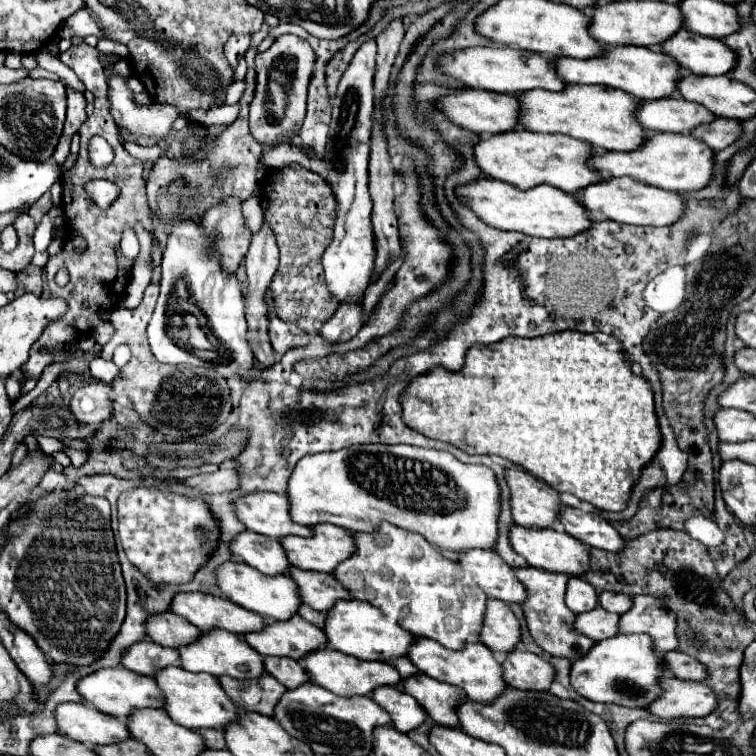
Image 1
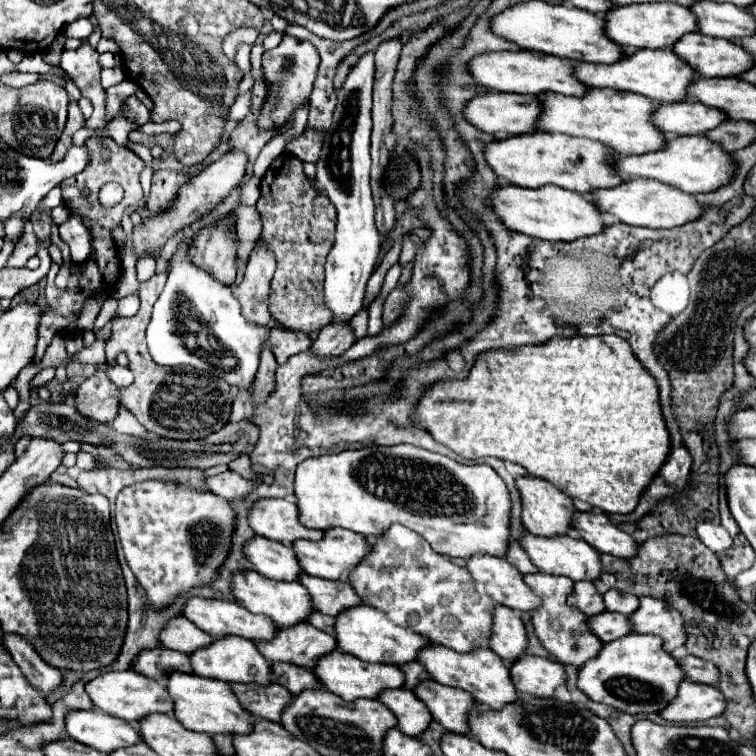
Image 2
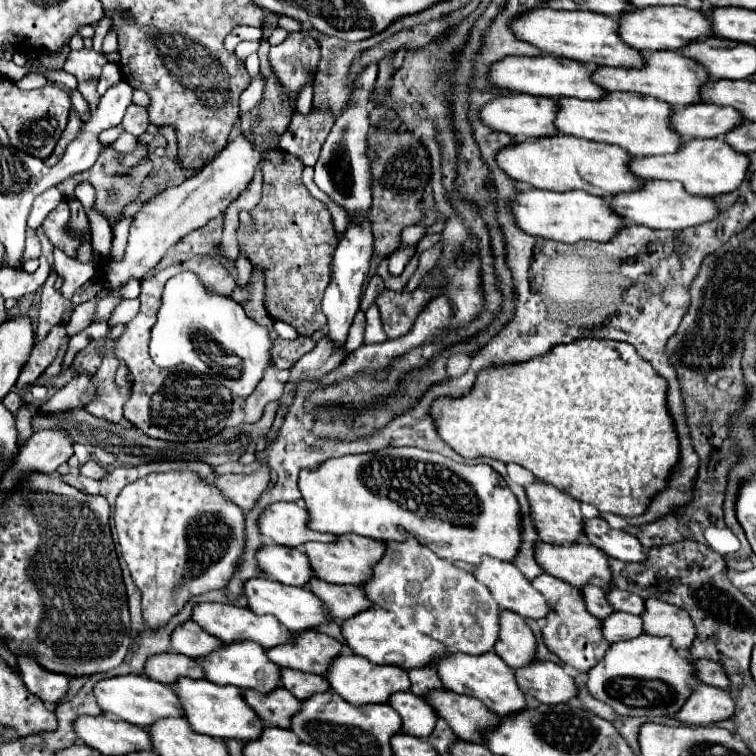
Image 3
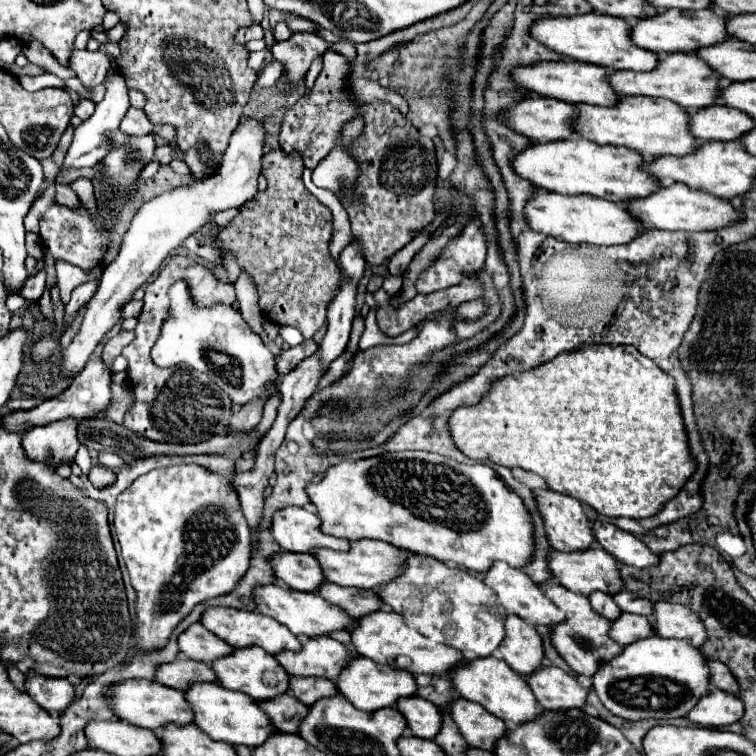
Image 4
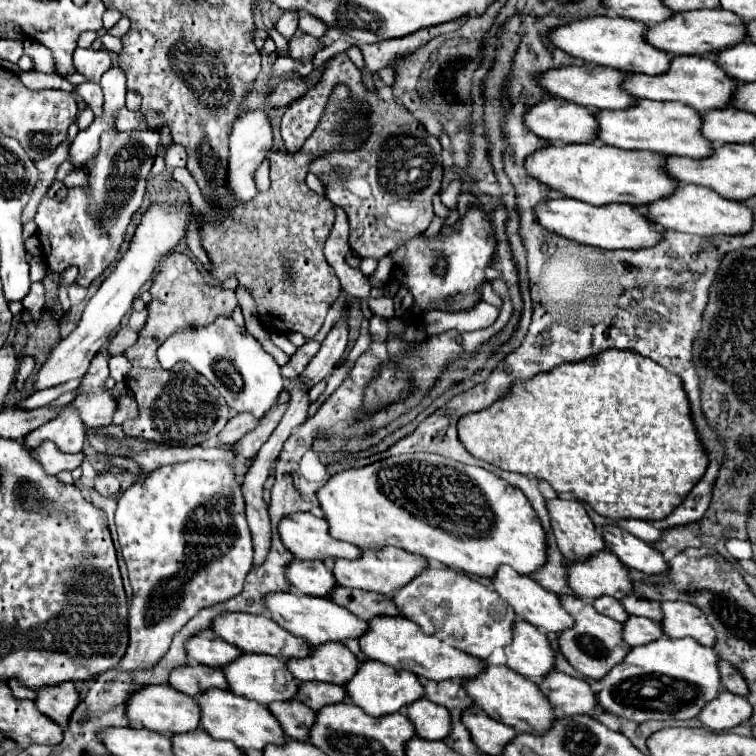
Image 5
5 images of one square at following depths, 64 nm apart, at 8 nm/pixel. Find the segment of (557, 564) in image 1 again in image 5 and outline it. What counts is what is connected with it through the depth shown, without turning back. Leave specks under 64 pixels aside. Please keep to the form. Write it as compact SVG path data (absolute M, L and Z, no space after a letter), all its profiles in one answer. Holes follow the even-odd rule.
M602 550L584 562L568 562L566 580L572 592L584 600L594 600L598 596L620 600L620 596L632 594L632 582L628 580L626 566L608 550Z

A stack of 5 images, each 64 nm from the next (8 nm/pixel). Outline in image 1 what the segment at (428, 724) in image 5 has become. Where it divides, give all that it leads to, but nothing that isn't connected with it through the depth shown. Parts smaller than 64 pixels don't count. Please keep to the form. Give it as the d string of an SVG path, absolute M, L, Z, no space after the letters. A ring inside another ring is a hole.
M380 686L370 694L370 698L390 714L392 726L402 734L418 728L426 718L420 704L396 686Z

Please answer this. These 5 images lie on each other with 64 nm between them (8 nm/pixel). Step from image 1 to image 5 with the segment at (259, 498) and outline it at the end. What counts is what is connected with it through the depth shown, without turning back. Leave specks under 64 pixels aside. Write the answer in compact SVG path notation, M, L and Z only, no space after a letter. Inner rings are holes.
M294 512L284 516L278 526L280 540L300 560L330 560L330 558L356 558L360 548L354 544L334 540L328 536L328 522L312 512Z

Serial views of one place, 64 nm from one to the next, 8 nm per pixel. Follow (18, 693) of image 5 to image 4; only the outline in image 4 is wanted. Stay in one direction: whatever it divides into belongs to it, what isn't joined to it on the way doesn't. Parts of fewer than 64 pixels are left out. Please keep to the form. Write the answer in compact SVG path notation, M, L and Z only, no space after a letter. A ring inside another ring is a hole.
M9 664L7 666L7 671L8 671L8 676L10 680L12 680L14 686L16 686L16 688L18 688L19 690L26 692L24 686L24 682L25 682L24 674L21 671L19 671L15 665L12 664Z

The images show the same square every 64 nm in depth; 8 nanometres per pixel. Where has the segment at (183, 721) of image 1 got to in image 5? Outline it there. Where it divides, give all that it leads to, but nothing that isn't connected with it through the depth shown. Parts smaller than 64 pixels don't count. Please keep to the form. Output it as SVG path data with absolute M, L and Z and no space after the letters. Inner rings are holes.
M208 688L196 696L196 704L200 706L200 728L206 730L214 740L230 740L240 750L262 750L266 744L284 744L286 736L278 724L278 720L270 714L270 710L254 700L246 700L244 696L236 696L230 690Z

